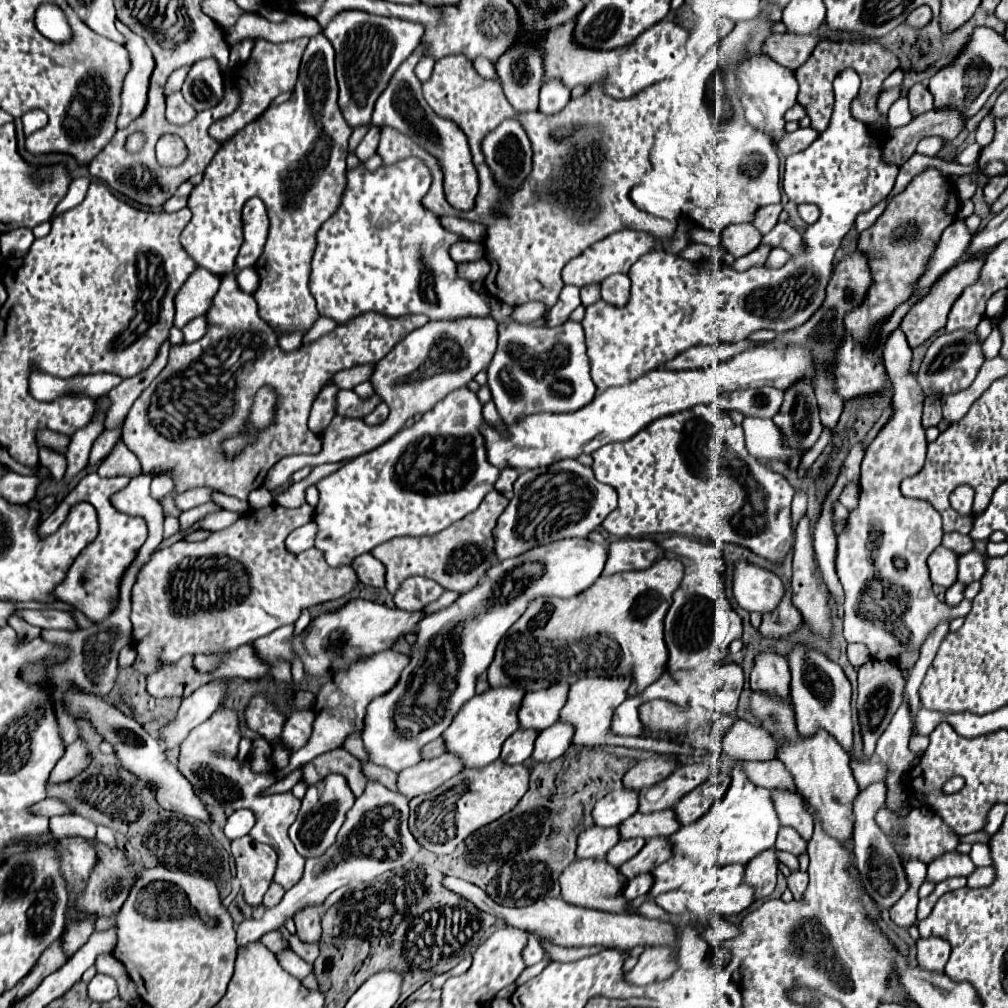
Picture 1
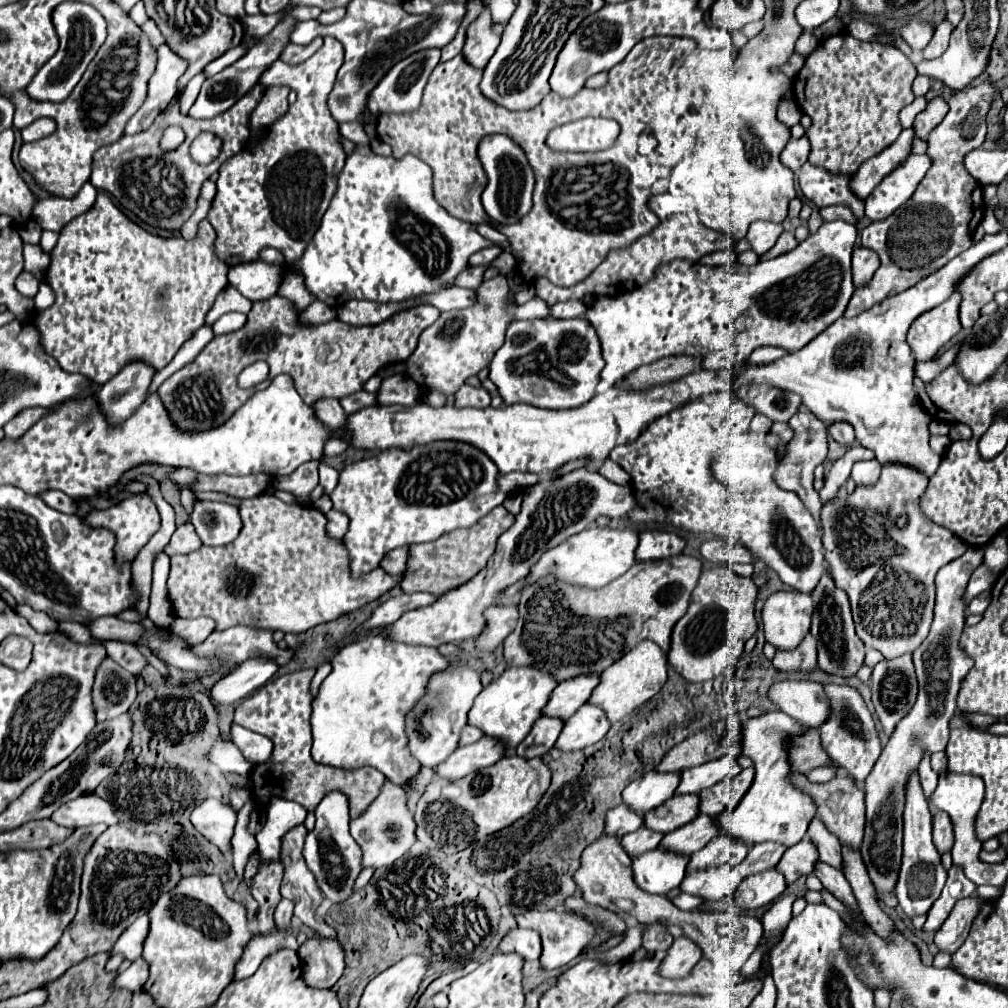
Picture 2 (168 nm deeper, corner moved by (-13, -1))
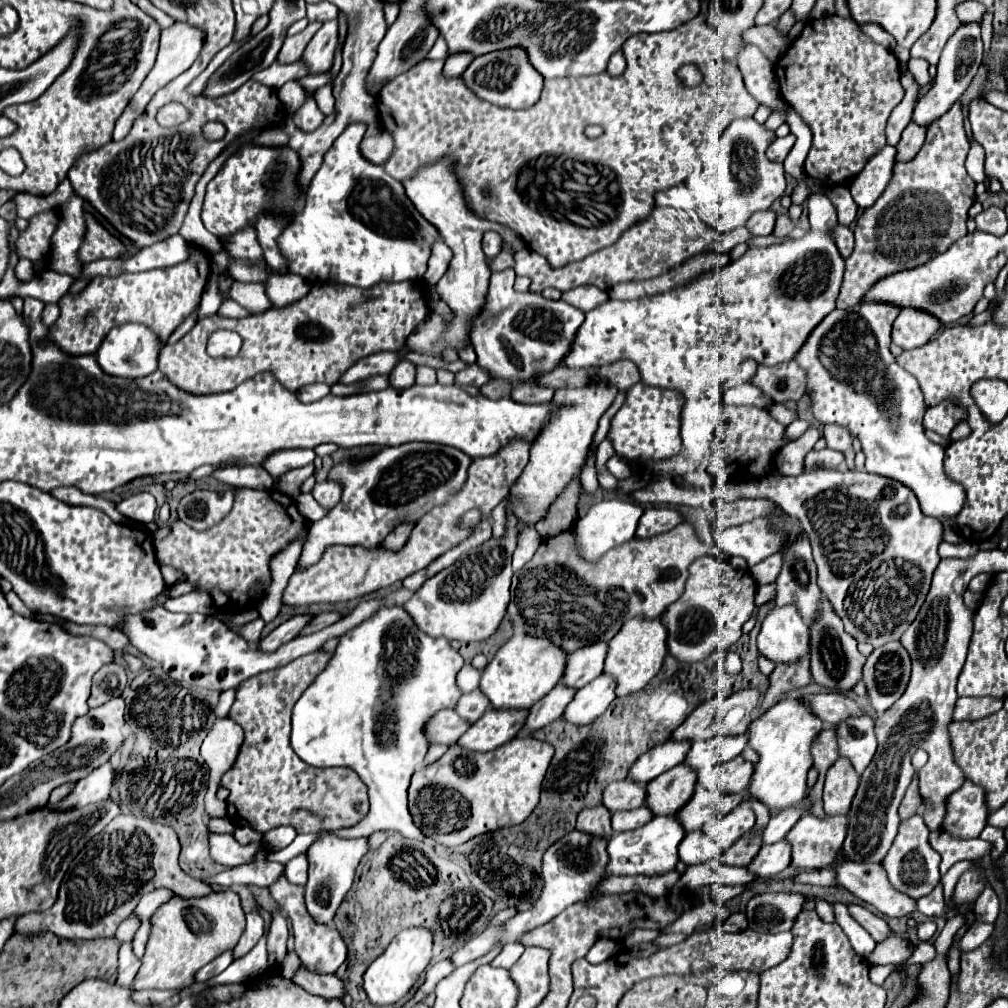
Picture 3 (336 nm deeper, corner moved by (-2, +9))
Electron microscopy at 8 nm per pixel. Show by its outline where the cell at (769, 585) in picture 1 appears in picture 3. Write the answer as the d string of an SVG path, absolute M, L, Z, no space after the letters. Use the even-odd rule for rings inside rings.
M796 606L772 608L762 620L758 650L772 662L792 662L808 654L808 624Z

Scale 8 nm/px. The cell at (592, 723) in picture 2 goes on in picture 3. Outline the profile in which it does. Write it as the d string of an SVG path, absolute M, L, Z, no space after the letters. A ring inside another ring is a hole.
M600 674L596 680L576 692L572 702L566 706L562 720L568 720L576 726L592 724L606 712L610 702L616 698L614 688L614 680L608 674Z

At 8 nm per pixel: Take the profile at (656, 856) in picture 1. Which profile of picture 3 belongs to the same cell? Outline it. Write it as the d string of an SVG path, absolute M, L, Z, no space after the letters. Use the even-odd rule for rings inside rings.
M696 786L694 796L690 802L676 812L676 818L684 826L686 832L700 830L706 820L714 814L728 814L742 802L742 794L716 794L708 792L702 786Z

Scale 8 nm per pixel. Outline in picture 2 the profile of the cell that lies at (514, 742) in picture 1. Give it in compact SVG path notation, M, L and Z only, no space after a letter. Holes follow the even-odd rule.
M541 716L527 738L517 746L517 754L523 758L537 758L543 756L547 750L555 746L557 736L563 730L563 720L561 718L551 718L551 716Z

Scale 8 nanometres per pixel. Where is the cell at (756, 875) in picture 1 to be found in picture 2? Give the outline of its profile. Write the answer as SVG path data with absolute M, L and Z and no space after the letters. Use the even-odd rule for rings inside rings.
M803 838L803 842L797 842L795 846L791 846L783 854L777 870L781 874L785 874L787 884L791 884L791 882L795 882L801 876L811 874L815 870L817 862L819 862L817 846L809 838Z

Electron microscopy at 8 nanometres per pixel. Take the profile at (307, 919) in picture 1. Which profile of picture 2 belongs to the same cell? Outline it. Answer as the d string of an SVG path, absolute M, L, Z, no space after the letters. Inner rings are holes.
M319 938L307 940L299 948L299 958L303 964L303 982L309 988L333 988L345 968L343 950L335 942L319 942Z

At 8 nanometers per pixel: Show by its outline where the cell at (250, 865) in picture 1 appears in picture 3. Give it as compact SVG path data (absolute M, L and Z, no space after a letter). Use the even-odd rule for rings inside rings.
M246 914L246 930L234 948L234 958L248 954L264 934L264 922L258 914Z

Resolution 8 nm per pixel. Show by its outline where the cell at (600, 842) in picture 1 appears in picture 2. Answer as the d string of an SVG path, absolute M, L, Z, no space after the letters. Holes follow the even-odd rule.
M619 804L607 812L605 834L615 834L617 838L621 838L623 834L629 834L631 830L639 830L641 826L643 826L643 816L633 812L627 804Z

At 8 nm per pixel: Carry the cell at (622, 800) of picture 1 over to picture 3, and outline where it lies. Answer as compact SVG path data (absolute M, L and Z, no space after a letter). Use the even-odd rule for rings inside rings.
M668 740L668 742L664 742L656 748L648 750L646 754L642 754L630 766L628 778L634 780L640 786L646 786L648 782L658 778L660 774L664 774L670 768L682 764L688 750L690 750L690 742L672 742L672 740Z

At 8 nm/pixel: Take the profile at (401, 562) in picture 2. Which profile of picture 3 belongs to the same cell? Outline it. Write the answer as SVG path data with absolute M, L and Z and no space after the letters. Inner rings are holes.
M400 524L400 526L396 526L388 536L386 536L386 540L380 544L382 548L386 548L386 550L400 550L406 542L408 542L408 536L410 536L410 532L412 532L412 524Z

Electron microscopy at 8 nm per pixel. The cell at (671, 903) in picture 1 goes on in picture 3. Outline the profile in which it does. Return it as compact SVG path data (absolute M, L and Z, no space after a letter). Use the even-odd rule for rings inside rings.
M690 832L680 842L680 860L684 860L688 866L702 864L702 862L708 862L712 858L716 858L714 844L702 832Z

